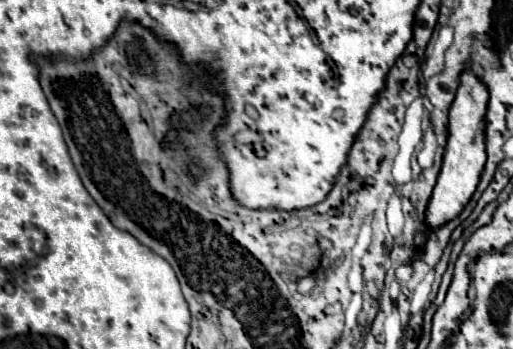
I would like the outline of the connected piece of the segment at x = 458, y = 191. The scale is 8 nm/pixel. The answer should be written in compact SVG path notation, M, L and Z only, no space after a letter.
M465 71L461 75L461 85L457 89L457 97L449 113L449 139L445 145L443 165L441 165L433 195L429 199L427 211L425 211L427 229L439 229L441 225L455 219L463 211L463 207L469 203L471 195L475 193L479 175L487 161L485 121L483 121L485 111L487 111L487 89L473 71Z

